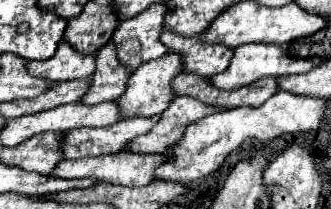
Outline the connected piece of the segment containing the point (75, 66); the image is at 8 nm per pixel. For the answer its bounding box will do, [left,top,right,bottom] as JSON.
[25,42,95,80]

